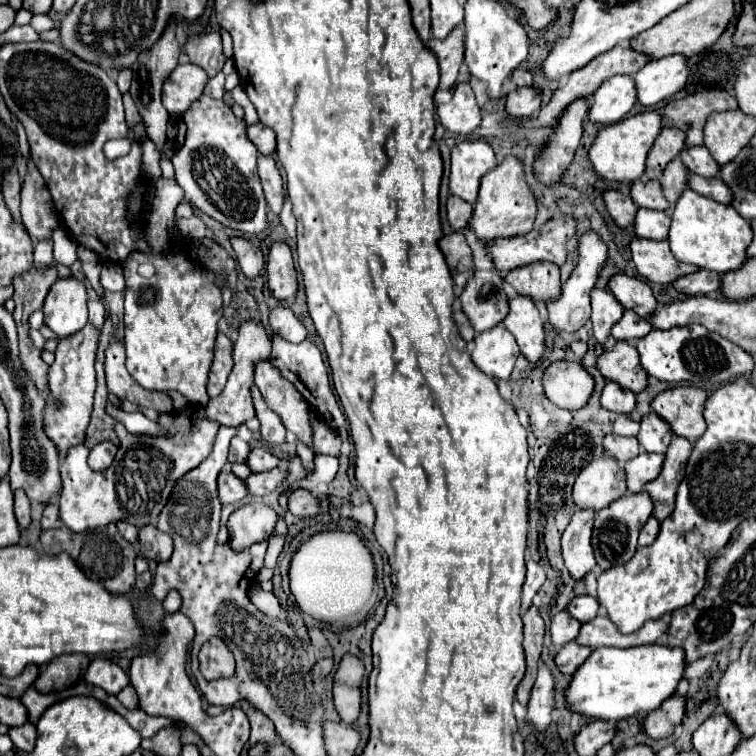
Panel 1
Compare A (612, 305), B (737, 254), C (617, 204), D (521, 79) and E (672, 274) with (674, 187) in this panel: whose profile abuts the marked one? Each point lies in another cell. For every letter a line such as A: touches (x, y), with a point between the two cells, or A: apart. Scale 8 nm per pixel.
A: apart
B: touches (680, 195)
C: apart
D: apart
E: apart

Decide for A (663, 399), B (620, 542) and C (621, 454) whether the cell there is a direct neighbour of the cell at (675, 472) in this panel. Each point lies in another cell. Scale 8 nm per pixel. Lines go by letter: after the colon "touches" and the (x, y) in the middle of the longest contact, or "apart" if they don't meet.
A: touches (684, 438)
B: touches (650, 500)
C: apart

